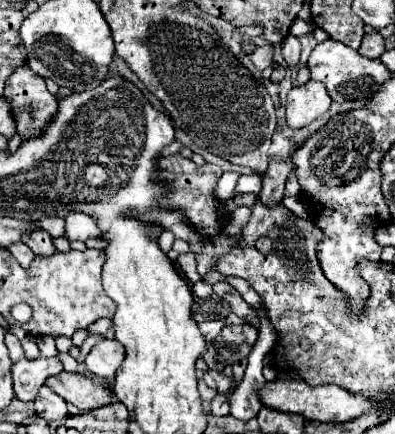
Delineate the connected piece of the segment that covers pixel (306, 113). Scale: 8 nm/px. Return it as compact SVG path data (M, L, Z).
M309 80L303 86L295 86L287 96L287 124L291 128L303 128L331 106L331 98L321 82Z

